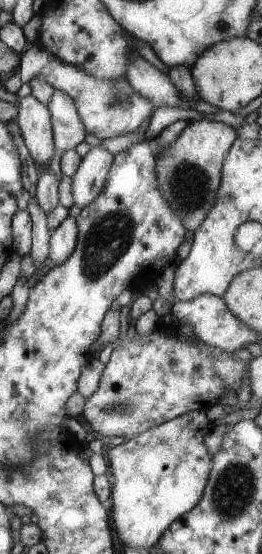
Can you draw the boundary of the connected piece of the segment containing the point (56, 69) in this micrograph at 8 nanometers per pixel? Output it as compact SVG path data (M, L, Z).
M37 42L28 44L19 58L16 71L22 83L30 81L35 74L42 74L54 90L63 91L70 97L85 132L94 135L100 141L144 128L154 111L151 101L141 96L127 80L94 78L74 65L62 63L57 57L51 56L51 53L39 47Z

